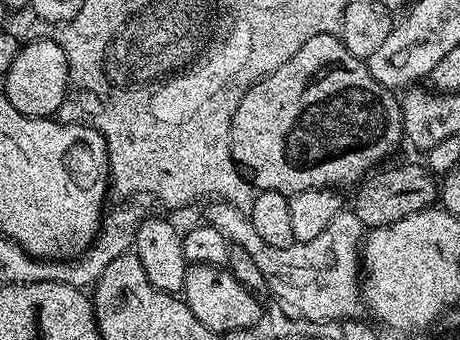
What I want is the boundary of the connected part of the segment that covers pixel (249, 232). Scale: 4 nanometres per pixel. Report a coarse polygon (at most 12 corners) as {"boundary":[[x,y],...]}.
{"boundary":[[210,203],[206,225],[245,248],[295,322],[364,313],[365,228],[344,208],[289,248],[248,211]]}

